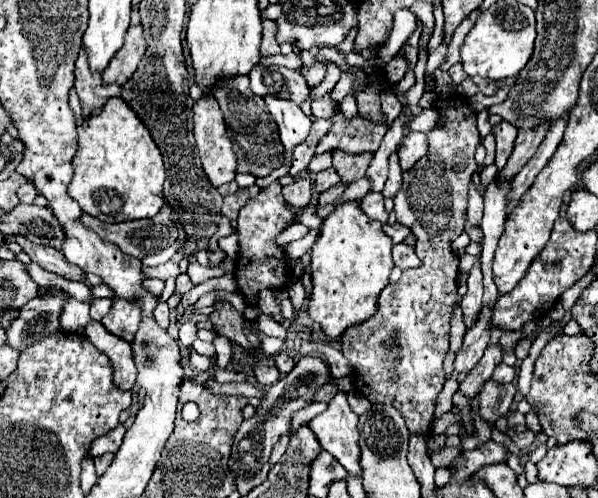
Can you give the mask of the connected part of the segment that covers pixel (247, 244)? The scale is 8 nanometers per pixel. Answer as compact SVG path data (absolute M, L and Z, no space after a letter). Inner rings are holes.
M272 182L266 190L260 190L256 198L252 198L238 216L238 236L240 236L240 258L236 262L236 282L244 298L254 304L258 300L258 290L282 290L288 284L288 264L286 256L276 246L274 238L286 228L286 222L292 220L294 214L288 210L286 200L282 198L282 186Z

